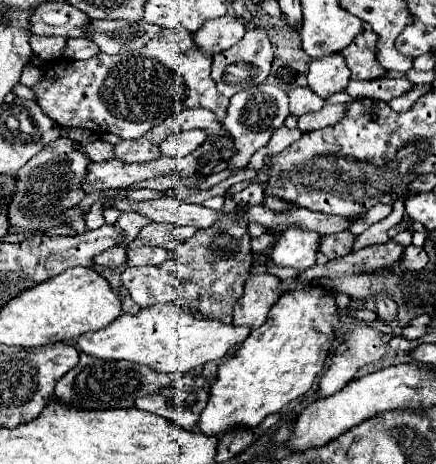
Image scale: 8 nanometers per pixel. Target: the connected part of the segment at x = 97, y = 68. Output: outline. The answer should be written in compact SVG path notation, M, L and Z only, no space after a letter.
M183 27L177 29L163 29L157 37L153 37L139 53L125 53L125 55L101 55L87 61L73 61L73 59L59 59L59 63L41 65L41 79L35 87L31 87L39 107L49 115L59 127L81 127L93 133L115 133L121 139L139 139L149 131L153 125L161 123L173 113L179 113L189 107L205 107L217 115L217 119L225 119L225 111L229 99L225 99L213 79L211 79L211 55L201 51L191 33Z

